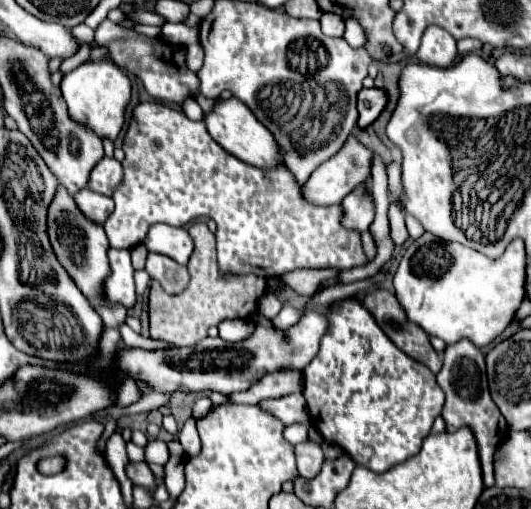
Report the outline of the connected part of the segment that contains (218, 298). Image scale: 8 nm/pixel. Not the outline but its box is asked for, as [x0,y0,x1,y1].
[149,223,266,347]

